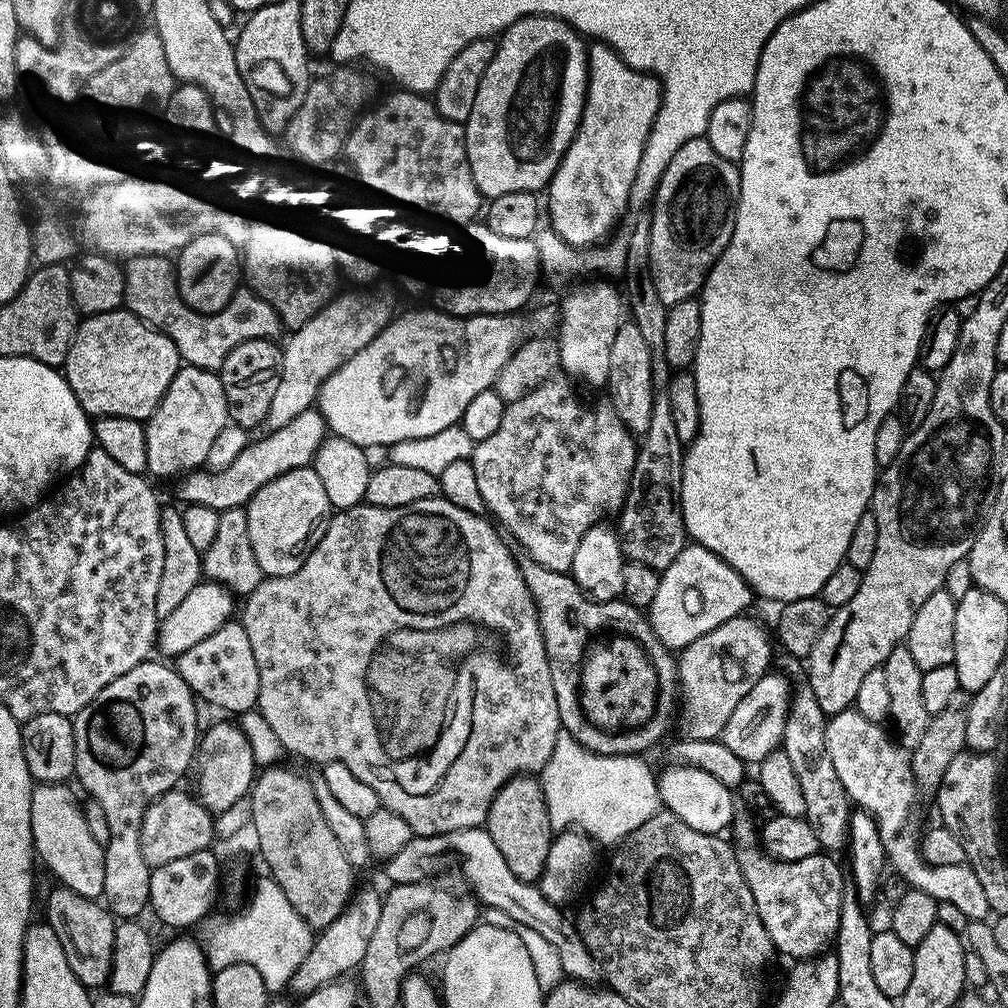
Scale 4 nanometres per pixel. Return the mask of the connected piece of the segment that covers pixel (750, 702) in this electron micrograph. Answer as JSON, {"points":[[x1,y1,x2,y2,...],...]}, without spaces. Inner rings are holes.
{"points":[[776,670,758,678,758,682,754,682,754,687,750,689,750,694,746,694,746,698,738,702,734,714,730,714,726,726,720,731,719,739,724,741,730,754,738,754,738,758,744,761,745,765,759,765,761,760,765,760,771,752,781,747,788,706,794,691,793,685,788,683,789,677]]}

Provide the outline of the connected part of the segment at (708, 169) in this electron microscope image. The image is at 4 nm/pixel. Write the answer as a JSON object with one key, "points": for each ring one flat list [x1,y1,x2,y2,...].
{"points":[[708,140,686,142,670,158,650,204,650,274,664,304,693,299,703,289,708,271,730,242,739,201,739,167,718,158]]}

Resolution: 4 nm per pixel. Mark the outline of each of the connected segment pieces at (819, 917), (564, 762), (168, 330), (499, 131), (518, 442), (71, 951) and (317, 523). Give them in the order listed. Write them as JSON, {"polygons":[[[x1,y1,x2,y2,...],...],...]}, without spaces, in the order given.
{"polygons":[[[739,820,731,829,731,839,742,874,750,886,750,894,754,894,754,906,758,906,762,926,766,926,766,934,772,939,773,949,779,955,781,952,784,956,792,956,793,961,821,955,827,949,824,947,835,941,846,887,845,873,843,876,836,865,837,857,817,854,801,860,774,860,763,847,757,846,757,825]],[[561,730,554,742,554,754,550,754,542,773,550,826,554,830,585,832,600,846,619,844,662,808,657,773,652,773,644,759,640,754,611,756,591,752]],[[130,256,123,261,124,277,126,278,126,290,124,291,123,307,129,312,133,312,143,324,158,329,166,338,174,342,178,350,181,361,190,368,205,368,211,372,216,372,226,362,226,354,234,350,242,342,251,340,276,340,279,332,282,332,280,315,251,288,241,287,230,298,230,302,222,310,211,314,195,312,187,302,180,296,180,287,176,281,176,266,169,257,166,256]],[[527,16,505,28,494,58,486,66,486,74,482,74,478,94,474,94,474,110,470,110,470,118,464,124,470,174,474,174,481,197,493,200,502,194,539,193,547,189,578,130,587,93,586,40,565,20,556,16]],[[556,374,533,392,511,401,504,409,498,430,490,438,475,441,470,457,478,491,490,516,492,512,491,519,515,538,534,562,546,566,546,570,566,573,572,571,582,534,601,523,607,512,619,513,628,493,638,447,637,437,621,422,611,403,587,408,572,387,568,376]],[[56,886,49,894,44,912,48,915,45,916,46,923,52,927,54,934,58,934,62,950,66,950,66,962,70,962,74,978,78,978,78,982,82,982,89,990,103,989,112,973,117,917,100,900,74,894,74,890,63,886]],[[315,467,290,470,274,482,266,482,246,505,246,530,250,530,250,547,265,577,294,574,302,562,322,542,326,526,334,515,330,498,319,480]]]}

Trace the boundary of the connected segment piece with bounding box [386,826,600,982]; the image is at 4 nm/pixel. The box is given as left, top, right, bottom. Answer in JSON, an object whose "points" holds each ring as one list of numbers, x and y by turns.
{"points":[[487,827,454,830,441,836,416,836,392,860,387,861,389,881,392,884,417,884,437,875,436,867,447,852,453,852,460,859,460,868,468,879,467,887,485,909,497,908,506,910,509,921,513,925,530,926,530,930,542,934,554,950,558,950,558,959,562,961,562,970,569,980,592,982,600,976,600,967,594,962,590,950,586,950,586,942,582,942,582,934,576,929,573,917,564,913,559,904,550,902,546,894,542,894,539,883,518,878,510,866,502,859,494,838,490,838]]}

